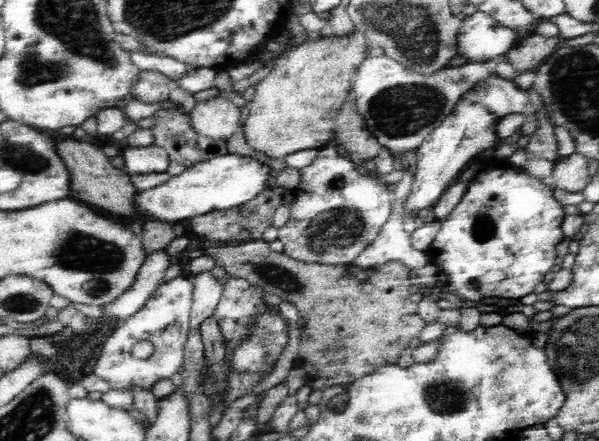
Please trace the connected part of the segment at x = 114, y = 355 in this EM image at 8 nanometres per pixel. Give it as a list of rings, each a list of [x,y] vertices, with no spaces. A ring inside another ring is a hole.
[[[180,274],[170,281],[163,281],[151,294],[140,311],[129,316],[125,323],[109,334],[102,343],[99,354],[93,363],[93,372],[109,382],[112,390],[133,391],[133,389],[151,390],[153,382],[161,379],[173,379],[184,363],[184,345],[189,333],[189,316],[191,316],[194,285],[191,278]],[[148,339],[154,345],[153,354],[146,360],[131,356],[135,343]]]

